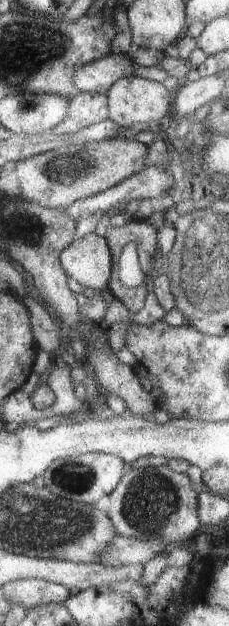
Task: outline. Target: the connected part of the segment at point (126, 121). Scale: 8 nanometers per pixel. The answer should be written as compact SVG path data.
M124 77L107 94L109 118L124 127L138 126L140 122L163 121L172 113L173 92L164 83L146 77Z

